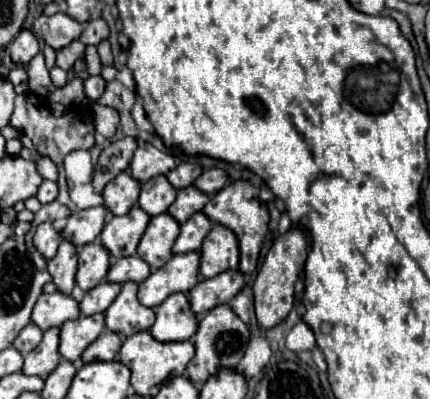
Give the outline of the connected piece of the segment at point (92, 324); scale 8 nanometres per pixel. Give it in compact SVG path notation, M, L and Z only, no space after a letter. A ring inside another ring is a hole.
M79 315L73 321L65 321L61 325L59 333L59 353L67 361L77 361L81 353L91 345L101 331L105 329L105 317L103 315Z

